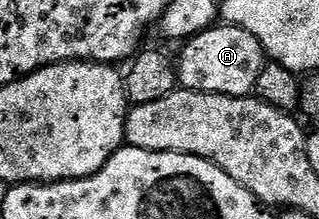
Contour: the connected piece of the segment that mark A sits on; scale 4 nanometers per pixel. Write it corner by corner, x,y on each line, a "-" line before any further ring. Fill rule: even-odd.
224,23
214,24
211,29
204,29
202,33
197,33
190,37
188,41
180,46
181,58
176,58
175,68
177,79
182,89
190,89
196,93
218,93
228,97
247,97
257,88
259,71
267,64
265,48
251,35
251,31
243,31
234,25

